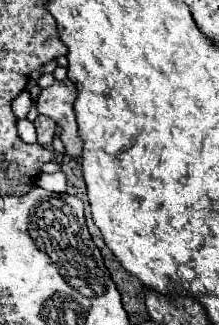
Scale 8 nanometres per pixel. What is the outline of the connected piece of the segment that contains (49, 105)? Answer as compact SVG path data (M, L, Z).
M63 80L43 88L37 98L39 114L53 118L63 128L61 140L69 156L81 156L81 140L77 138L77 124L73 112L73 102L77 98L75 90L77 88L71 80Z

